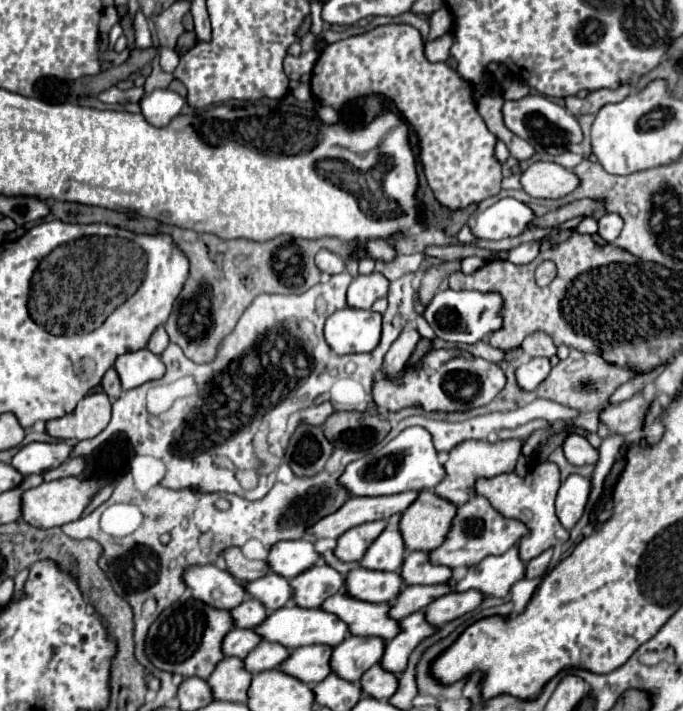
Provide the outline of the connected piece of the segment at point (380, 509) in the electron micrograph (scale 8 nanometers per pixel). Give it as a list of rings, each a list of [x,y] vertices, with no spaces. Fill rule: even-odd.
[[[404,491],[400,495],[380,495],[380,497],[352,497],[336,513],[324,517],[314,527],[308,529],[316,539],[340,537],[344,531],[378,519],[390,519],[394,513],[404,513],[418,491]]]

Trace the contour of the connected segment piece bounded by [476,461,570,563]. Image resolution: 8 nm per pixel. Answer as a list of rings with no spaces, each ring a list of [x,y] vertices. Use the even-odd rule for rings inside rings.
[[[550,461],[532,467],[524,479],[518,477],[516,473],[508,473],[508,475],[498,475],[494,479],[480,479],[476,483],[478,495],[484,495],[494,509],[498,509],[504,517],[522,521],[532,531],[530,537],[524,537],[518,543],[520,559],[526,563],[538,557],[542,551],[554,547],[556,543],[568,541],[570,537],[570,531],[562,527],[554,511],[554,499],[556,499],[558,487],[560,487],[560,469]]]

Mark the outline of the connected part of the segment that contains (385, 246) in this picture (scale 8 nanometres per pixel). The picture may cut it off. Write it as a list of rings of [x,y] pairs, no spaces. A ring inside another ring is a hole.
[[[376,239],[376,241],[366,241],[364,243],[366,245],[366,249],[368,249],[368,255],[372,257],[372,259],[380,259],[380,261],[392,261],[394,257],[396,257],[396,253],[394,253],[394,247],[390,245],[390,241],[386,241],[386,239]]]

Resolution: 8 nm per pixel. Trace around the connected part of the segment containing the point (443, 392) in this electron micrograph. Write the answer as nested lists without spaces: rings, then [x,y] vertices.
[[[438,349],[426,353],[416,369],[408,367],[406,375],[398,383],[380,377],[374,383],[372,397],[384,411],[398,411],[410,405],[418,405],[426,411],[468,411],[490,403],[504,389],[504,385],[506,375],[500,365],[478,359],[466,351]]]

